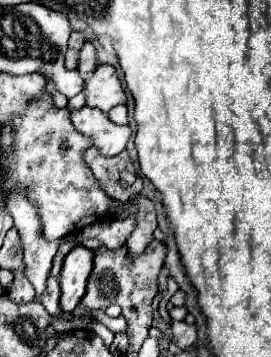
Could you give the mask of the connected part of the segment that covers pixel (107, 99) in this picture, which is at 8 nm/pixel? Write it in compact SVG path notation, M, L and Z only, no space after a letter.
M99 65L95 69L91 81L85 83L85 93L87 93L87 105L97 107L103 113L127 101L127 95L121 87L117 71L111 65Z

